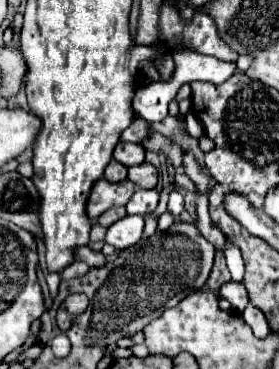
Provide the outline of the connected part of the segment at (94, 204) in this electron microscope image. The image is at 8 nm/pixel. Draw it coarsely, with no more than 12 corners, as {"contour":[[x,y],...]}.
{"contour":[[100,178],[88,198],[88,218],[126,206],[136,186]]}

